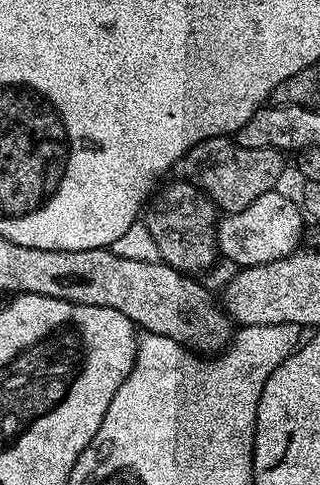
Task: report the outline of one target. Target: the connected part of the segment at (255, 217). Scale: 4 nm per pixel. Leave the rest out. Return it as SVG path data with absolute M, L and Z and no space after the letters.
M275 189L261 194L243 210L224 215L217 224L217 246L220 255L236 265L270 264L298 249L303 214L298 203L288 200Z

